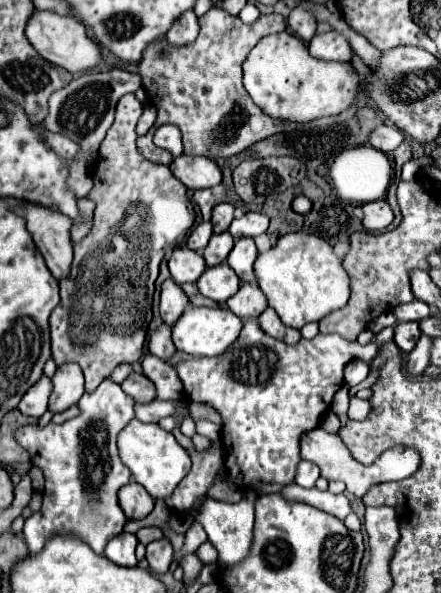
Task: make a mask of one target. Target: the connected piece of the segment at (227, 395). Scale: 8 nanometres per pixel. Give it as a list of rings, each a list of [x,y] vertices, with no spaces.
[[[256,319],[244,323],[240,337],[230,345],[228,351],[216,357],[198,357],[188,359],[176,365],[176,371],[184,383],[184,395],[188,393],[190,401],[212,405],[224,419],[222,425],[222,443],[226,449],[226,469],[228,483],[238,489],[252,489],[258,483],[280,483],[288,485],[296,477],[300,457],[300,435],[318,427],[320,417],[330,409],[334,393],[344,383],[344,367],[352,359],[366,357],[364,347],[350,343],[340,335],[322,335],[314,339],[300,339],[296,345],[288,345],[280,339],[264,333]]]

